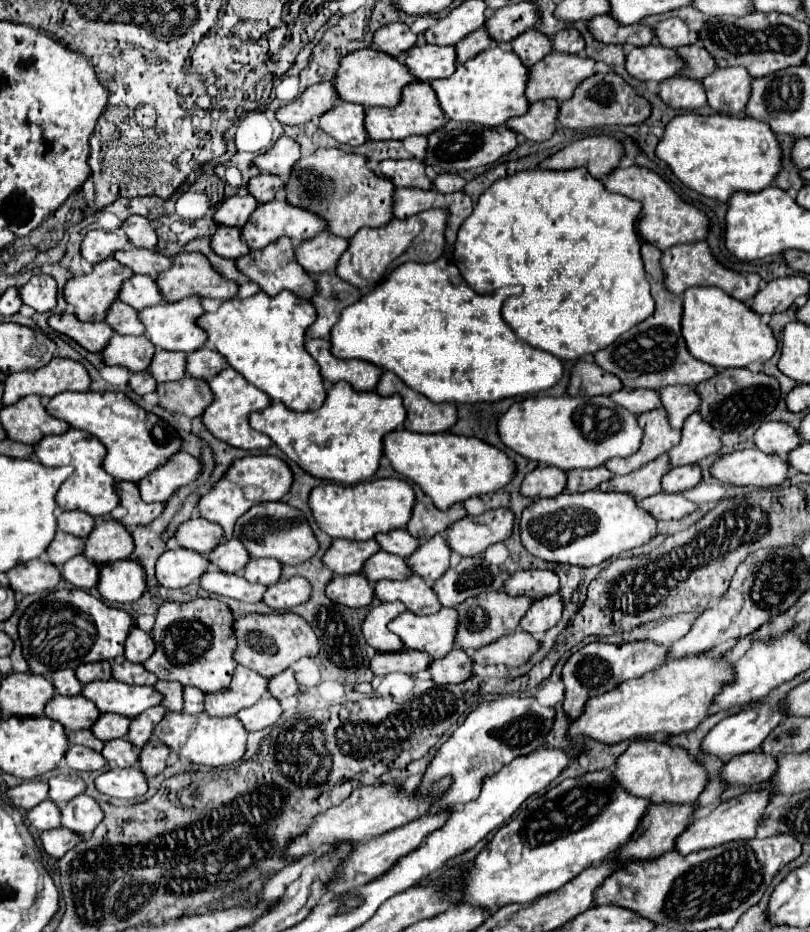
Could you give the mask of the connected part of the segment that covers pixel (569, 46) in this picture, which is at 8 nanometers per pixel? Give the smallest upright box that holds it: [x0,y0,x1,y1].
[554,28,584,54]

